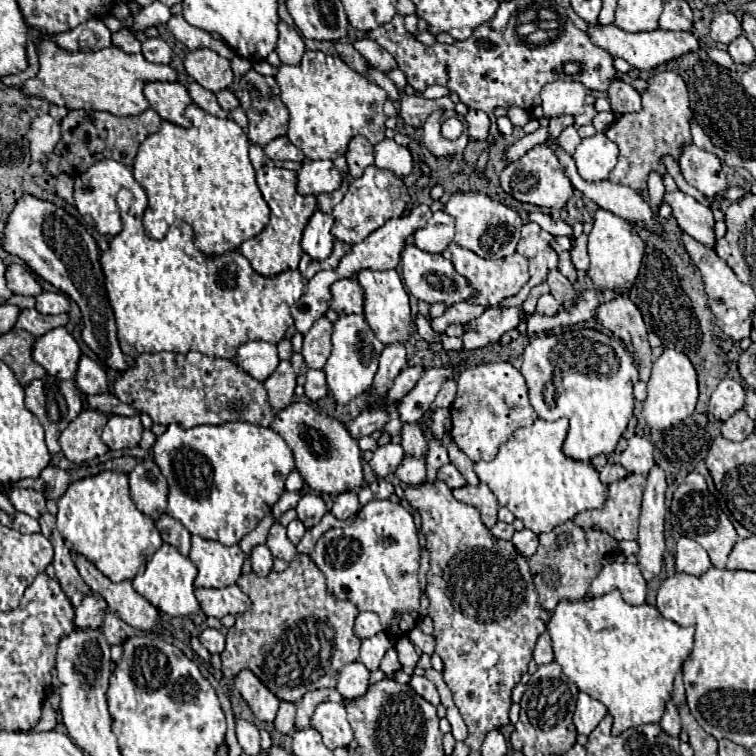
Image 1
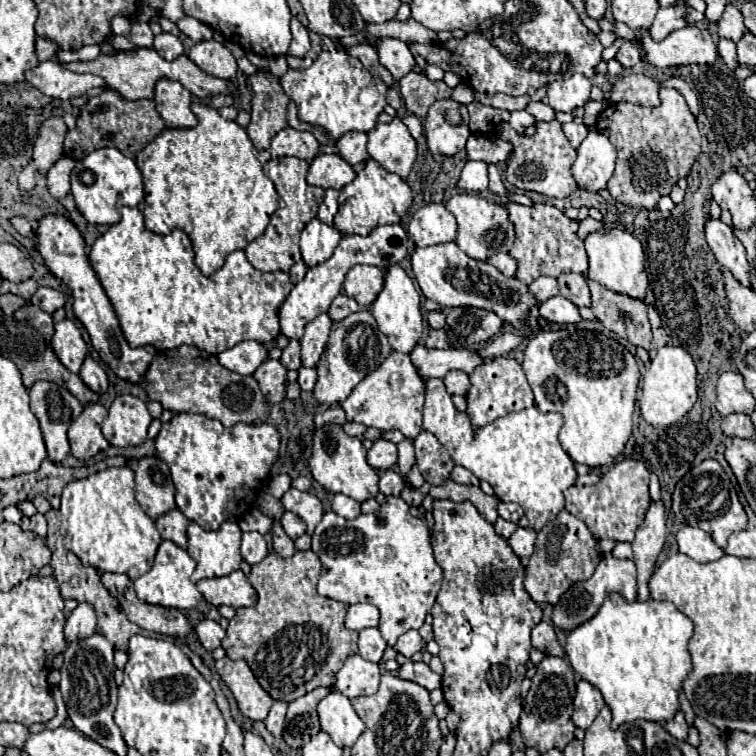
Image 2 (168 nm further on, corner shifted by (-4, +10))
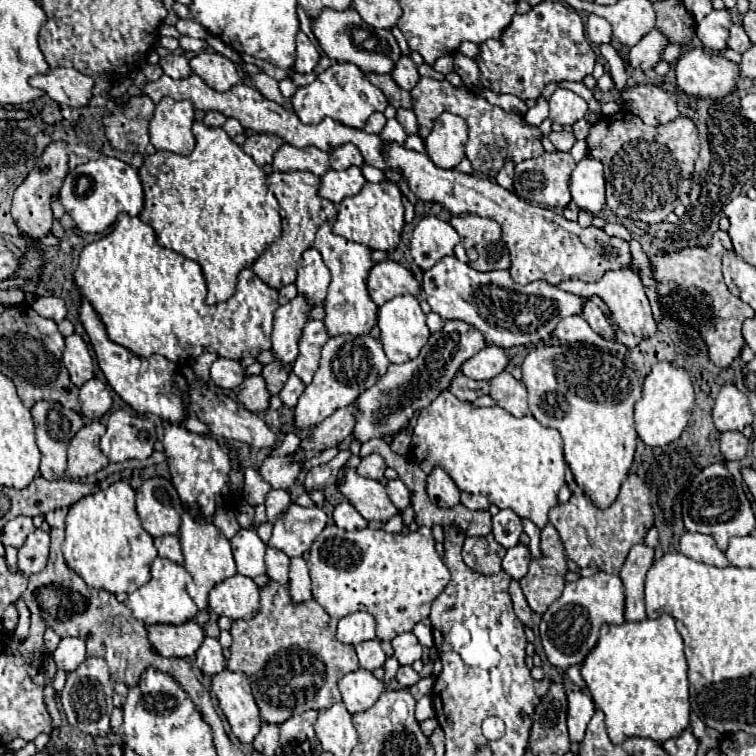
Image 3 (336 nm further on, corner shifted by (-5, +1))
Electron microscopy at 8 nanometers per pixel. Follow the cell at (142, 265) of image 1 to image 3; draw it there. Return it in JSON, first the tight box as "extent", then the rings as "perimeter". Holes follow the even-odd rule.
{"extent":[73,213,279,363],"perimeter":[[[121,213],[109,235],[87,245],[79,255],[79,265],[73,273],[73,279],[81,297],[89,299],[99,313],[109,339],[117,345],[123,345],[137,357],[151,357],[153,353],[157,353],[173,363],[179,363],[197,359],[203,353],[215,353],[217,357],[229,359],[245,359],[257,357],[261,351],[271,349],[273,313],[279,307],[279,291],[263,283],[249,267],[245,267],[237,277],[237,289],[233,297],[209,307],[205,303],[207,287],[201,267],[181,253],[161,247],[157,243],[155,231],[138,216],[131,217]]]}

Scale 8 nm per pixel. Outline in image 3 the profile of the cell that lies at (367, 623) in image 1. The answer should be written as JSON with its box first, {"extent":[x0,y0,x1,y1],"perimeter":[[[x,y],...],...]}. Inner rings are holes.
{"extent":[337,611,375,645],"perimeter":[[[357,611],[339,621],[337,639],[341,643],[357,645],[357,643],[373,639],[373,637],[375,637],[375,619],[369,613]]]}

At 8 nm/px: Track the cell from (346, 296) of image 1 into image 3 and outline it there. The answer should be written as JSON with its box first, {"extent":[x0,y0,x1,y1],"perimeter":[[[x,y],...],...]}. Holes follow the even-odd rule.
{"extent":[367,261,419,307],"perimeter":[[[385,261],[377,263],[369,277],[367,277],[367,291],[369,297],[377,307],[387,303],[389,299],[397,295],[417,295],[419,293],[419,281],[413,277],[409,269],[395,261]]]}

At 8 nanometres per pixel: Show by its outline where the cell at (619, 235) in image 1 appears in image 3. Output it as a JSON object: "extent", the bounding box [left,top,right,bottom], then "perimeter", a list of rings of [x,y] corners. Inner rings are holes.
{"extent":[557,265,657,337],"perimeter":[[[623,265],[621,269],[617,271],[607,271],[597,283],[583,283],[583,281],[569,281],[569,283],[563,283],[563,285],[557,285],[559,289],[567,291],[567,293],[573,293],[573,295],[579,295],[579,297],[591,297],[591,295],[599,295],[605,305],[609,307],[613,319],[615,319],[615,325],[623,331],[623,333],[631,333],[631,335],[637,335],[637,337],[651,337],[655,331],[657,331],[657,325],[653,321],[653,315],[651,315],[651,307],[649,307],[649,301],[645,297],[645,291],[643,291],[643,285],[641,285],[641,277],[639,273],[635,271],[635,267],[631,265]]]}

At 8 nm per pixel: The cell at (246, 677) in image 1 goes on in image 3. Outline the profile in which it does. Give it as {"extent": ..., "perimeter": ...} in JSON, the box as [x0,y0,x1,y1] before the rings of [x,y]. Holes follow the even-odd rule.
{"extent":[213,669,261,743],"perimeter":[[[223,669],[213,675],[213,693],[217,695],[219,707],[223,709],[231,731],[237,735],[241,743],[253,743],[255,735],[261,729],[261,713],[253,699],[249,679],[245,673],[235,673]]]}

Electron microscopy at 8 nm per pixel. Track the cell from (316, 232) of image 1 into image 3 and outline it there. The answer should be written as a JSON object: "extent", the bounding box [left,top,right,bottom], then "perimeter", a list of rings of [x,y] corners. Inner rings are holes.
{"extent":[297,247,329,319],"perimeter":[[[309,247],[307,251],[303,251],[301,255],[301,263],[297,267],[297,289],[301,295],[305,295],[309,299],[309,303],[313,305],[309,319],[323,319],[323,299],[327,295],[327,287],[329,287],[329,267],[323,263],[321,253],[315,247]]]}

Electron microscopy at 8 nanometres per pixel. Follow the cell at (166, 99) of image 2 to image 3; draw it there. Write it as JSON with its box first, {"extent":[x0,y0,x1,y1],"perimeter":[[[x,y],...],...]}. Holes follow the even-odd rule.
{"extent":[149,97,195,155],"perimeter":[[[163,97],[155,105],[155,113],[149,123],[151,145],[155,149],[189,155],[195,149],[195,137],[191,133],[193,119],[195,109],[191,101],[175,101],[173,97]]]}

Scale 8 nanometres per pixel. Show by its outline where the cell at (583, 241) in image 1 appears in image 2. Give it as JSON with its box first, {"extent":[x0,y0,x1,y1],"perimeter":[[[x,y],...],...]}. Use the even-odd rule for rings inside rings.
{"extent":[578,218,604,240],"perimeter":[[[586,218],[586,220],[582,220],[580,222],[580,228],[578,228],[578,236],[584,240],[588,234],[592,234],[592,232],[598,232],[598,230],[602,230],[604,228],[604,222],[600,222],[600,220],[594,220],[594,218]]]}

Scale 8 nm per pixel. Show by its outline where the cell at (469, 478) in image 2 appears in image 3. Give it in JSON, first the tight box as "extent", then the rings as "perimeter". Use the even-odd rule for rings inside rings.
{"extent":[461,491,489,509],"perimeter":[[[461,491],[461,503],[469,509],[489,509],[489,501],[485,495],[473,495],[467,491]]]}

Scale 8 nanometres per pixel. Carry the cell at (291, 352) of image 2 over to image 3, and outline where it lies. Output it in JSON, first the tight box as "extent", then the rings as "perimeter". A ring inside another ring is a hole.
{"extent":[263,361,293,395],"perimeter":[[[273,361],[273,363],[269,363],[269,365],[263,367],[263,377],[269,381],[269,391],[273,395],[277,395],[283,389],[283,385],[285,385],[289,373],[291,373],[291,365],[293,363],[287,363],[285,365],[285,363]]]}

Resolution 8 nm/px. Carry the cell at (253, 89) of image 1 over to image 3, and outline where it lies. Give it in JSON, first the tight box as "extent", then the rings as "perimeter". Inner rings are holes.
{"extent":[243,133,283,167],"perimeter":[[[249,133],[243,151],[253,157],[253,161],[263,167],[273,161],[275,151],[283,145],[283,139],[277,135],[267,135],[267,133]]]}

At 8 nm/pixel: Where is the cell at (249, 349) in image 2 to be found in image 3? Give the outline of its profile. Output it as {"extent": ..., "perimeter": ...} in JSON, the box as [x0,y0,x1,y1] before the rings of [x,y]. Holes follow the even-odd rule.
{"extent":[211,359,245,389],"perimeter":[[[215,359],[211,365],[211,381],[223,389],[235,389],[245,379],[245,365],[237,359]]]}

